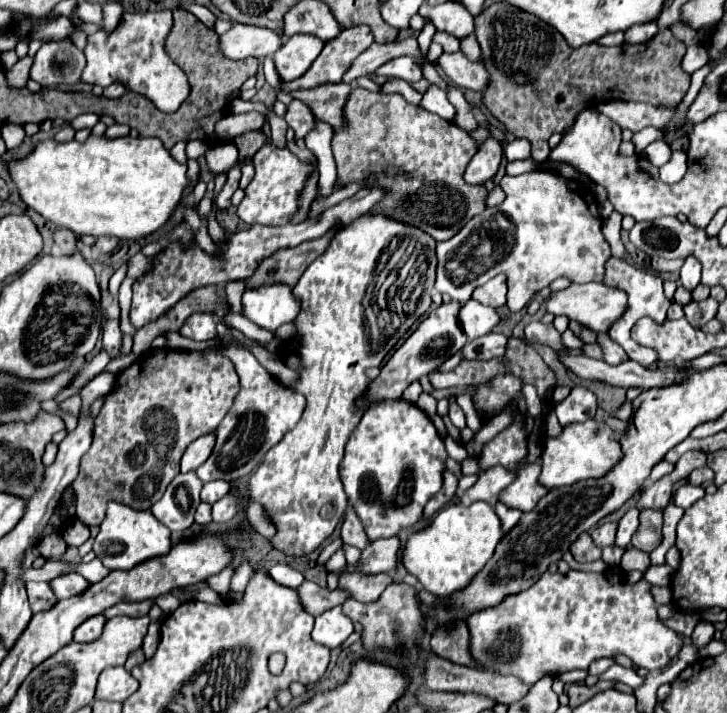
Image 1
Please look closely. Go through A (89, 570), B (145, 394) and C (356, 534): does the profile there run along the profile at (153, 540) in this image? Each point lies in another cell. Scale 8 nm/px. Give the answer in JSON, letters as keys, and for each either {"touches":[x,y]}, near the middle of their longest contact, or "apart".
{"A":{"touches":[102,563]},"B":{"touches":[120,503]},"C":"apart"}

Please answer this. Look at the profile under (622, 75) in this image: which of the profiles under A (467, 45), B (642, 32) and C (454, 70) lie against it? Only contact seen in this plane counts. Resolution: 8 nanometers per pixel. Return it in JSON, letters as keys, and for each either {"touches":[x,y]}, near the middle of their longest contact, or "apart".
{"A":{"touches":[479,46]},"B":{"touches":[642,42]},"C":{"touches":[488,75]}}

